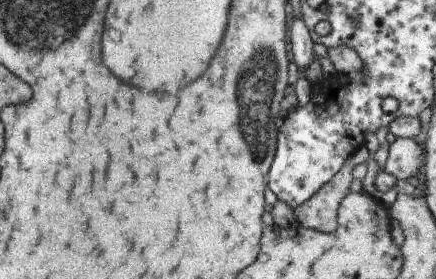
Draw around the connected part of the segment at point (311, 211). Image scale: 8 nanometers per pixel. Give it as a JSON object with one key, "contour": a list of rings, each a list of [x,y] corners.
{"contour":[[[363,142],[343,164],[343,168],[323,185],[306,203],[294,210],[295,223],[305,229],[313,229],[331,234],[338,225],[338,208],[341,201],[351,193],[353,170],[365,163],[370,152]]]}

